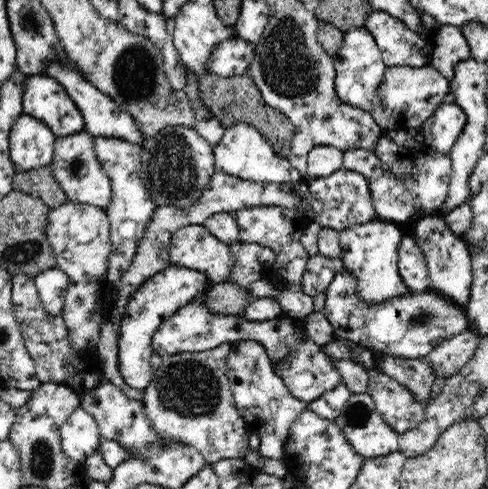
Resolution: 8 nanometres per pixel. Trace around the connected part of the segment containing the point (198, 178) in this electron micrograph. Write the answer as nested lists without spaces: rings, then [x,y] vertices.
[[[182,125],[167,126],[144,140],[142,170],[144,186],[157,206],[188,208],[207,189],[210,177],[217,170],[214,147],[198,134],[196,129]]]

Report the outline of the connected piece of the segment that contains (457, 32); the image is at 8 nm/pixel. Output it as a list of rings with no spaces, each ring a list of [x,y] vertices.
[[[442,25],[434,36],[431,66],[437,68],[447,79],[452,79],[458,62],[472,59],[470,47],[461,28]]]

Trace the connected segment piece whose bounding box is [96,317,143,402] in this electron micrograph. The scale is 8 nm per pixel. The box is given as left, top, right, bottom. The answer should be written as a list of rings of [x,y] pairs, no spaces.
[[[105,317],[104,322],[100,324],[98,344],[96,344],[98,357],[104,372],[104,380],[115,384],[128,398],[142,402],[143,392],[128,386],[128,383],[124,381],[120,373],[117,338],[118,335],[115,330],[115,324],[109,320],[109,318]]]

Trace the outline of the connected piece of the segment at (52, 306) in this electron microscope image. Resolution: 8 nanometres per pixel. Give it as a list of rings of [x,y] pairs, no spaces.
[[[54,268],[38,274],[34,282],[46,312],[52,316],[61,314],[68,291],[68,276],[62,270]]]

